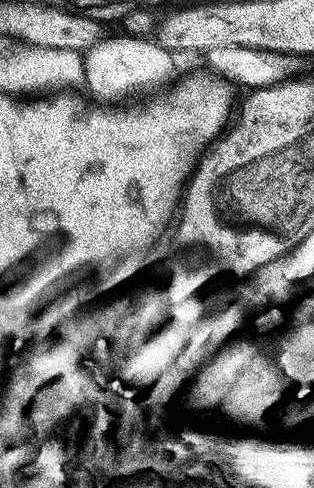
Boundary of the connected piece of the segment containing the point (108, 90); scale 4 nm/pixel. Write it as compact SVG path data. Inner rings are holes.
M119 35L100 39L83 53L84 84L100 102L122 102L118 100L124 100L143 88L162 87L172 76L172 68L168 65L169 53L163 50L155 39Z

